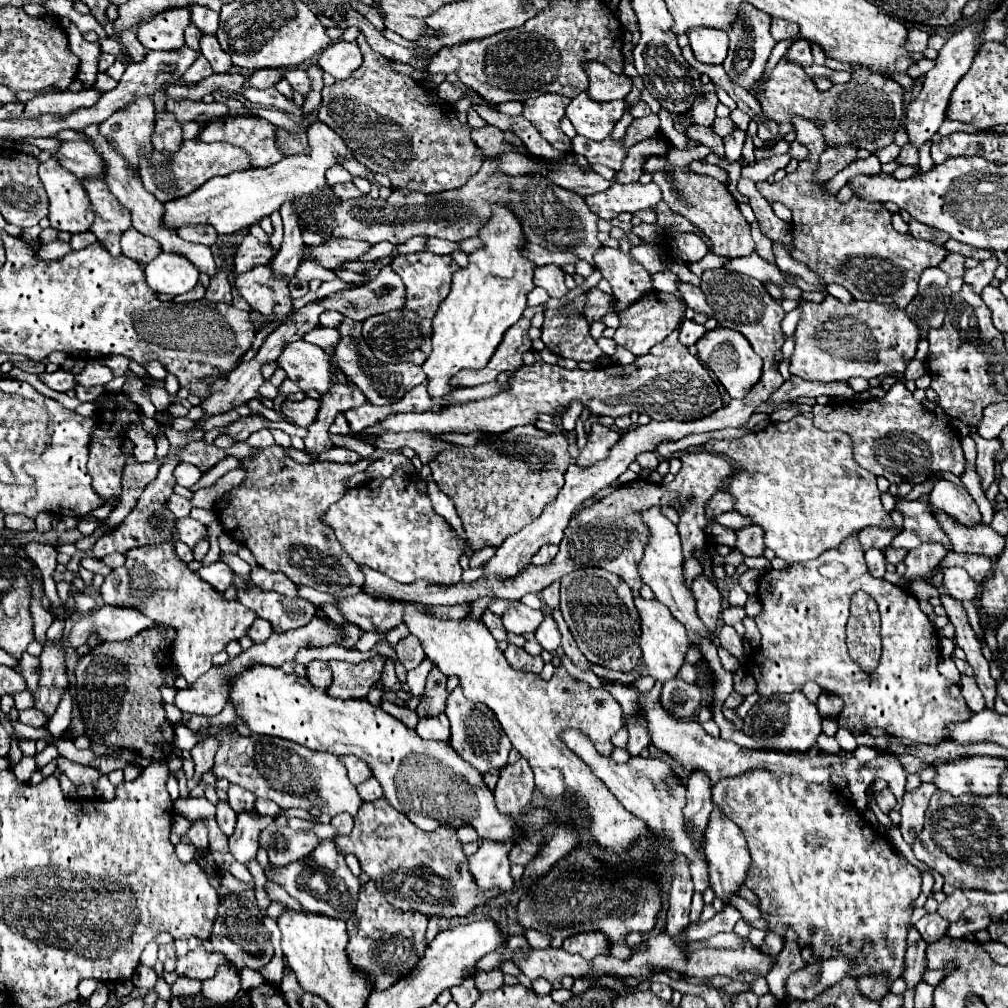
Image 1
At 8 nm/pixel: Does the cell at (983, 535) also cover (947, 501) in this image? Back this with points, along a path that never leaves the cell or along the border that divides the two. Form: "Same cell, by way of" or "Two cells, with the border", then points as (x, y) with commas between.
Two cells, with the border (930, 494), (930, 503), (937, 510), (945, 511), (945, 514), (951, 515), (954, 519), (956, 519), (957, 522), (969, 526), (977, 525), (981, 522)

